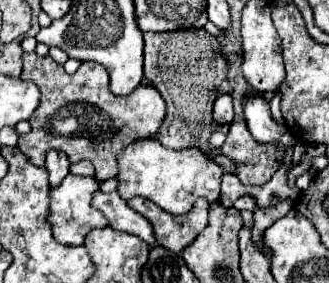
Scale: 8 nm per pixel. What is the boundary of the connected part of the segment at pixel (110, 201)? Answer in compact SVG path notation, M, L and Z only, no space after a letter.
M97 191L93 195L93 203L91 203L95 209L99 209L107 221L109 221L109 227L115 229L115 231L123 231L123 233L131 233L131 235L137 235L141 237L143 241L147 241L151 247L155 247L155 237L153 237L153 227L151 223L135 213L121 197L117 191L111 191L111 193L101 193Z

